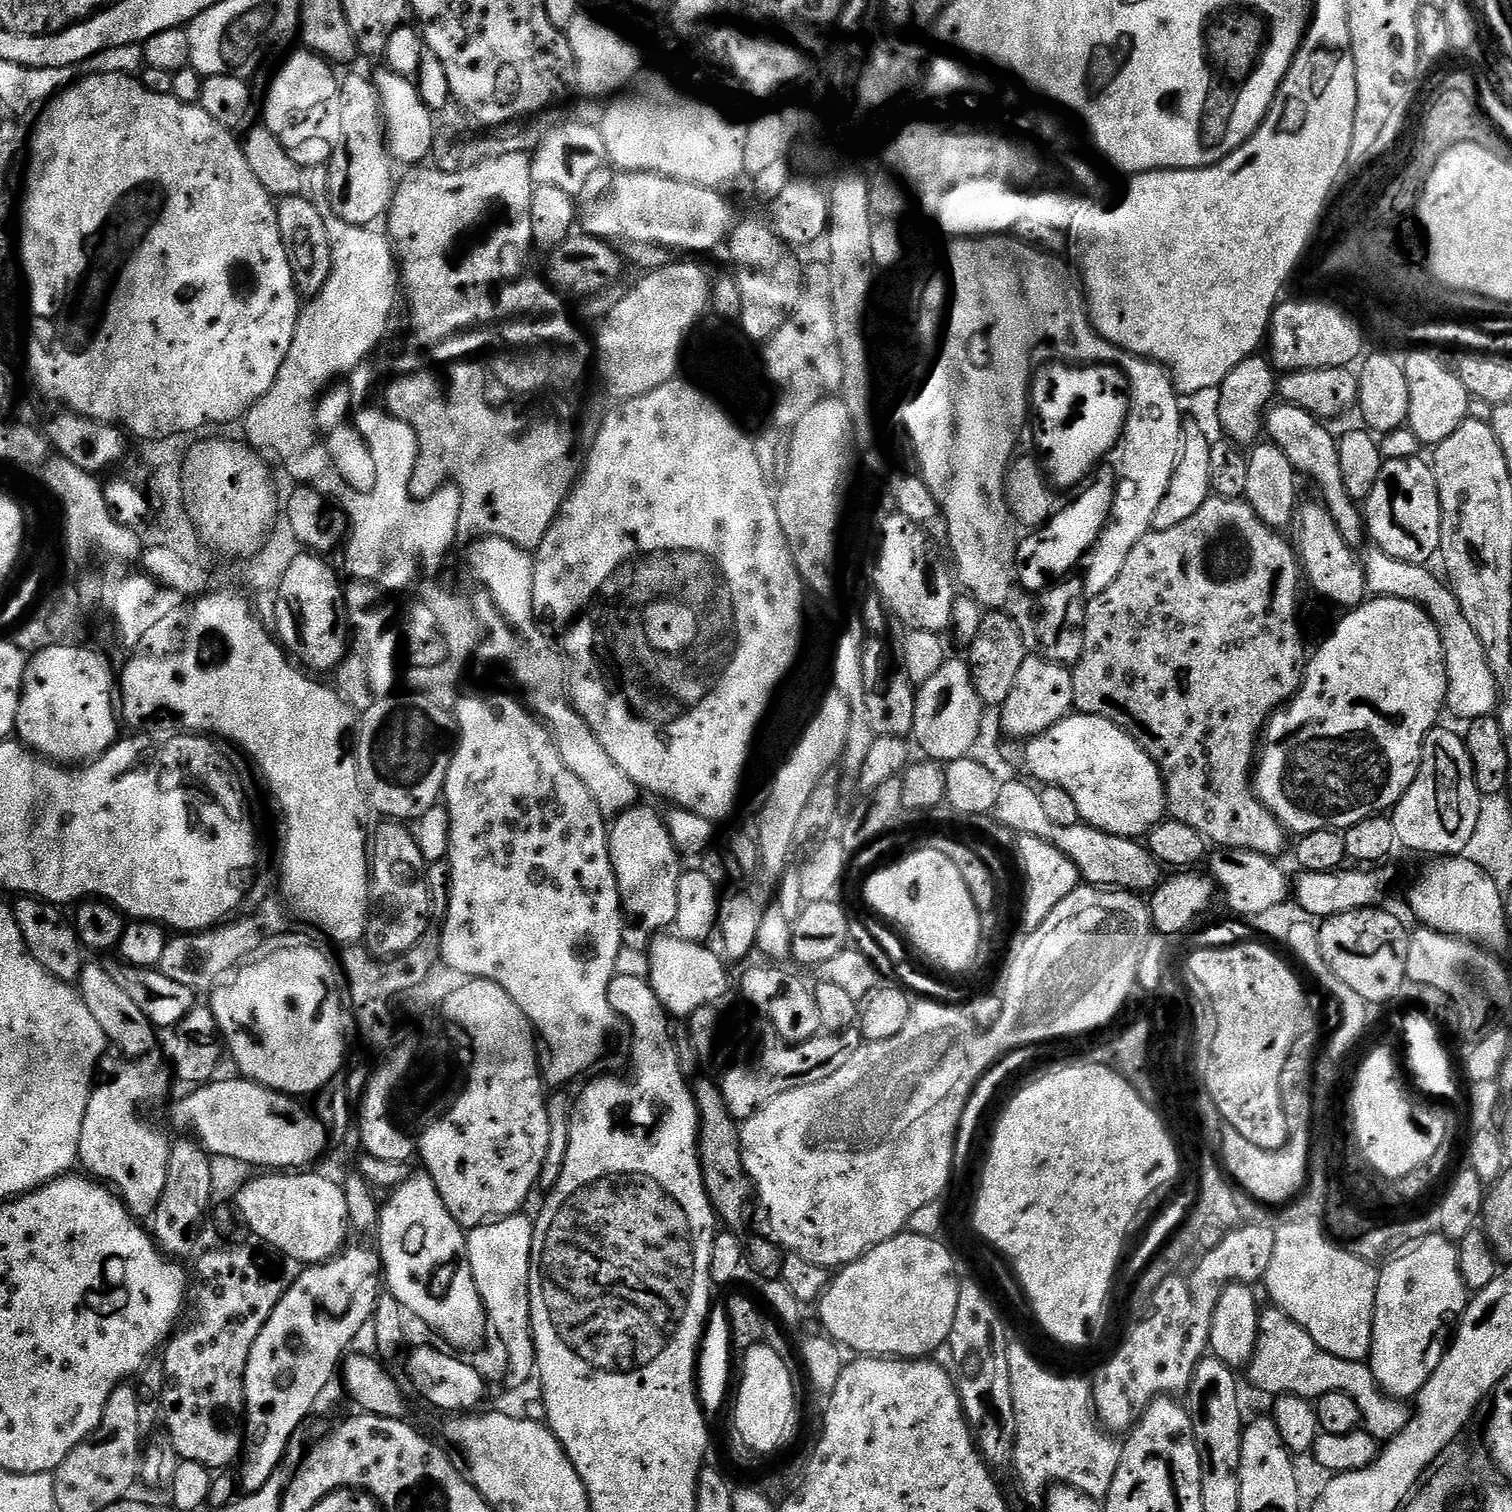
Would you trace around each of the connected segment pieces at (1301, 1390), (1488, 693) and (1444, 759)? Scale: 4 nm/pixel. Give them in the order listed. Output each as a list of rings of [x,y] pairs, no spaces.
[[[1268,1306],[1260,1313],[1260,1333],[1254,1358],[1246,1369],[1247,1383],[1264,1390],[1272,1397],[1297,1396],[1315,1402],[1326,1394],[1347,1394],[1354,1398],[1360,1411],[1363,1431],[1372,1433],[1377,1441],[1387,1442],[1406,1430],[1410,1408],[1403,1400],[1395,1400],[1380,1389],[1374,1378],[1371,1363],[1362,1360],[1338,1358],[1330,1354],[1294,1322],[1281,1308]]]
[[[1392,566],[1396,568],[1380,568],[1374,572],[1374,592],[1377,597],[1392,600],[1409,600],[1421,604],[1430,614],[1432,621],[1440,626],[1440,637],[1444,643],[1444,661],[1448,675],[1447,711],[1461,716],[1464,722],[1482,720],[1491,717],[1497,711],[1498,697],[1494,674],[1486,658],[1486,650],[1482,650],[1482,642],[1478,634],[1470,627],[1466,614],[1462,614],[1462,606],[1456,593],[1443,579],[1439,580],[1428,566]]]
[[[1437,726],[1428,735],[1426,763],[1420,775],[1396,804],[1391,817],[1405,849],[1433,852],[1436,858],[1452,858],[1463,853],[1474,836],[1481,799],[1465,737]]]

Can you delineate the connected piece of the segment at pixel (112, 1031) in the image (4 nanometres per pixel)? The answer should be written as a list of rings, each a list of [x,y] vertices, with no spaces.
[[[85,963],[80,969],[80,978],[78,981],[78,991],[82,999],[86,1002],[86,1006],[90,1010],[90,1014],[94,1014],[98,1026],[102,1026],[102,1034],[106,1034],[109,1045],[113,1049],[117,1048],[119,1055],[124,1058],[139,1058],[147,1056],[153,1051],[152,1048],[156,1044],[157,1029],[146,1018],[146,1014],[142,1014],[142,1010],[138,1010],[138,1006],[134,1006],[126,990],[122,990],[122,986],[118,986],[118,982],[114,982],[114,978],[110,978],[107,967],[102,963],[88,964]]]

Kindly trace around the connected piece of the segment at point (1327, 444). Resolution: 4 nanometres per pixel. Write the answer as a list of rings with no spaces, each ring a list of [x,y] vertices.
[[[1287,402],[1277,403],[1266,416],[1266,432],[1267,435],[1272,435],[1269,436],[1271,443],[1287,453],[1297,473],[1304,475],[1305,472],[1324,491],[1322,503],[1327,508],[1330,518],[1334,518],[1338,530],[1342,530],[1342,536],[1348,544],[1360,546],[1360,543],[1366,540],[1366,516],[1361,505],[1353,500],[1344,484],[1340,446],[1337,437],[1328,433],[1328,428],[1327,423],[1317,420],[1304,408]]]

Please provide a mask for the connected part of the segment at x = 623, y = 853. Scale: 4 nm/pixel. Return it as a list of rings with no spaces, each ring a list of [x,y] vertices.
[[[640,807],[628,808],[611,821],[608,849],[620,887],[620,906],[627,917],[624,948],[644,954],[655,937],[676,923],[682,857],[670,838],[665,817],[652,808]]]

